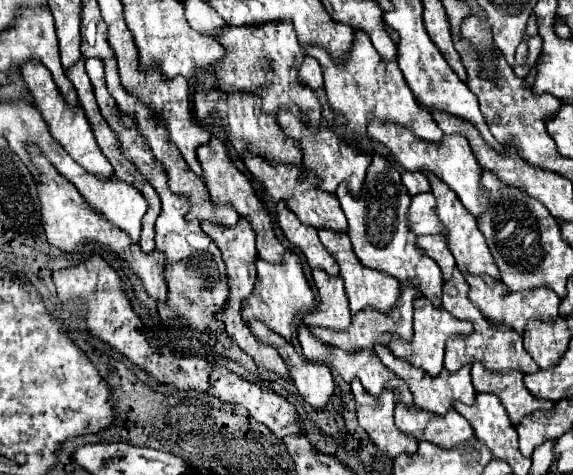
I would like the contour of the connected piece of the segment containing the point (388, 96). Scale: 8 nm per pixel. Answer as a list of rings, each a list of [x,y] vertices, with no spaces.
[[[355,32],[353,52],[345,68],[333,68],[325,52],[317,52],[317,48],[313,48],[309,56],[317,58],[323,68],[323,76],[325,76],[323,88],[327,94],[327,102],[337,114],[343,116],[345,136],[365,136],[371,120],[385,120],[385,122],[393,122],[407,128],[409,132],[413,132],[417,138],[425,142],[439,144],[443,140],[443,132],[433,120],[431,112],[417,108],[417,100],[413,100],[413,92],[409,92],[409,86],[405,84],[405,78],[401,76],[397,62],[393,60],[385,64],[381,56],[377,56],[377,50],[373,48],[373,44],[369,44],[369,36],[365,36],[365,32]]]

